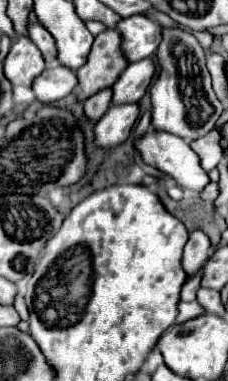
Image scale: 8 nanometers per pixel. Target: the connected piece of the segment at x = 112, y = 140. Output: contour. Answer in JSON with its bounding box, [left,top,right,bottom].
[95,103,139,147]

